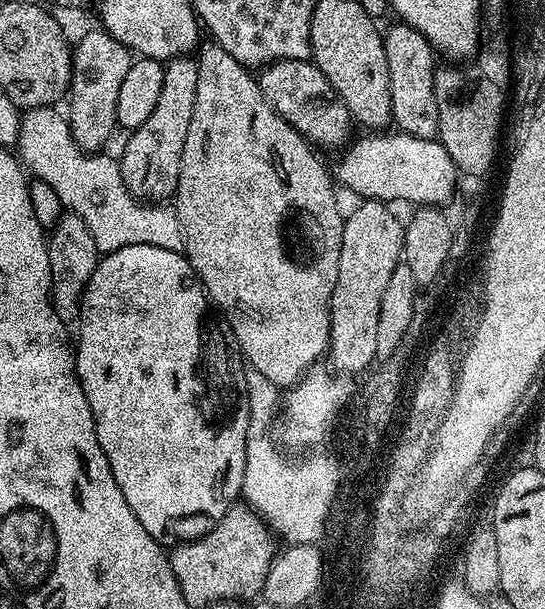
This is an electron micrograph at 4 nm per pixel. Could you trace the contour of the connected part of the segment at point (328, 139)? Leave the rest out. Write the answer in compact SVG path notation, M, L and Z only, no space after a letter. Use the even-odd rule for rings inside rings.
M280 60L267 62L257 71L256 77L268 104L276 108L276 112L296 132L300 132L307 142L315 147L338 146L342 148L351 141L350 126L352 119L344 100L328 84L328 76L320 72L310 60Z

